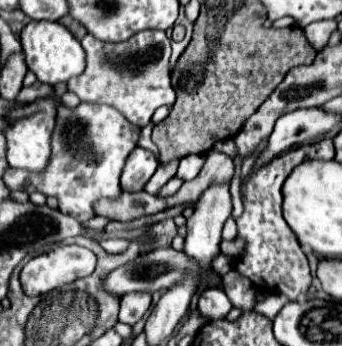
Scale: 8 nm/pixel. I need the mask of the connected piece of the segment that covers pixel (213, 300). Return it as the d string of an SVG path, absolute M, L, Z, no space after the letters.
M209 287L199 297L199 313L201 313L201 317L205 317L209 321L225 319L231 309L233 309L233 305L231 305L229 297L219 287Z

